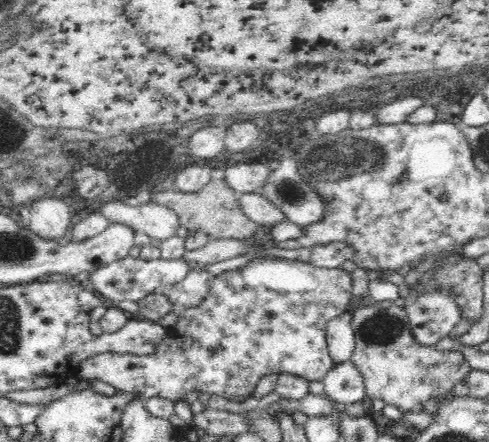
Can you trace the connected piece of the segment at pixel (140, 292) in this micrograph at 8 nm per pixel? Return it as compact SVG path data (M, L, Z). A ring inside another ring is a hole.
M128 255L126 258L97 268L82 278L92 291L104 296L110 302L129 300L138 303L146 296L161 291L167 285L184 280L188 272L190 272L190 265L188 265L188 261L184 261L184 257L178 260L162 260L161 258L144 260L140 257L133 258Z

